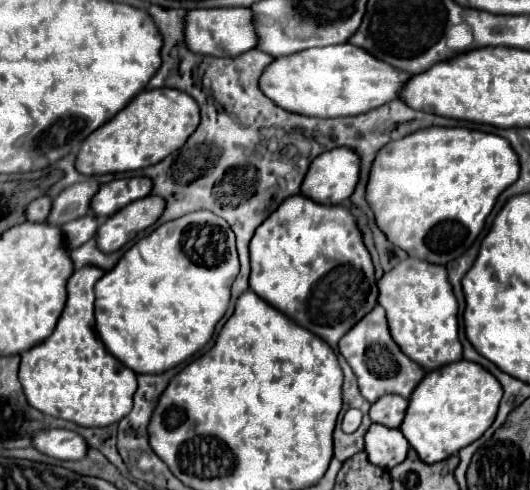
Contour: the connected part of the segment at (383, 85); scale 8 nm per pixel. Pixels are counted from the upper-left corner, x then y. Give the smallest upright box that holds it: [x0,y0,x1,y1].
[259,44,409,118]

